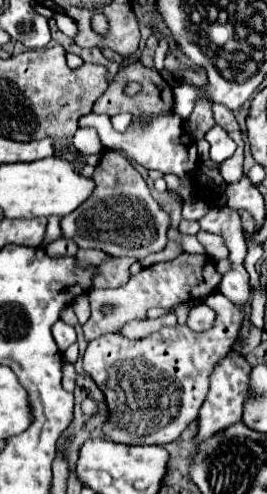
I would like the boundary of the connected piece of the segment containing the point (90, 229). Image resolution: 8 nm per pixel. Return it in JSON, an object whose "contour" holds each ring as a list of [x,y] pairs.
{"contour":[[[106,150],[92,178],[94,190],[88,200],[62,218],[62,236],[74,240],[82,250],[96,248],[108,256],[132,256],[136,260],[164,250],[170,216],[150,196],[144,178],[136,172],[132,162],[118,150]]]}

